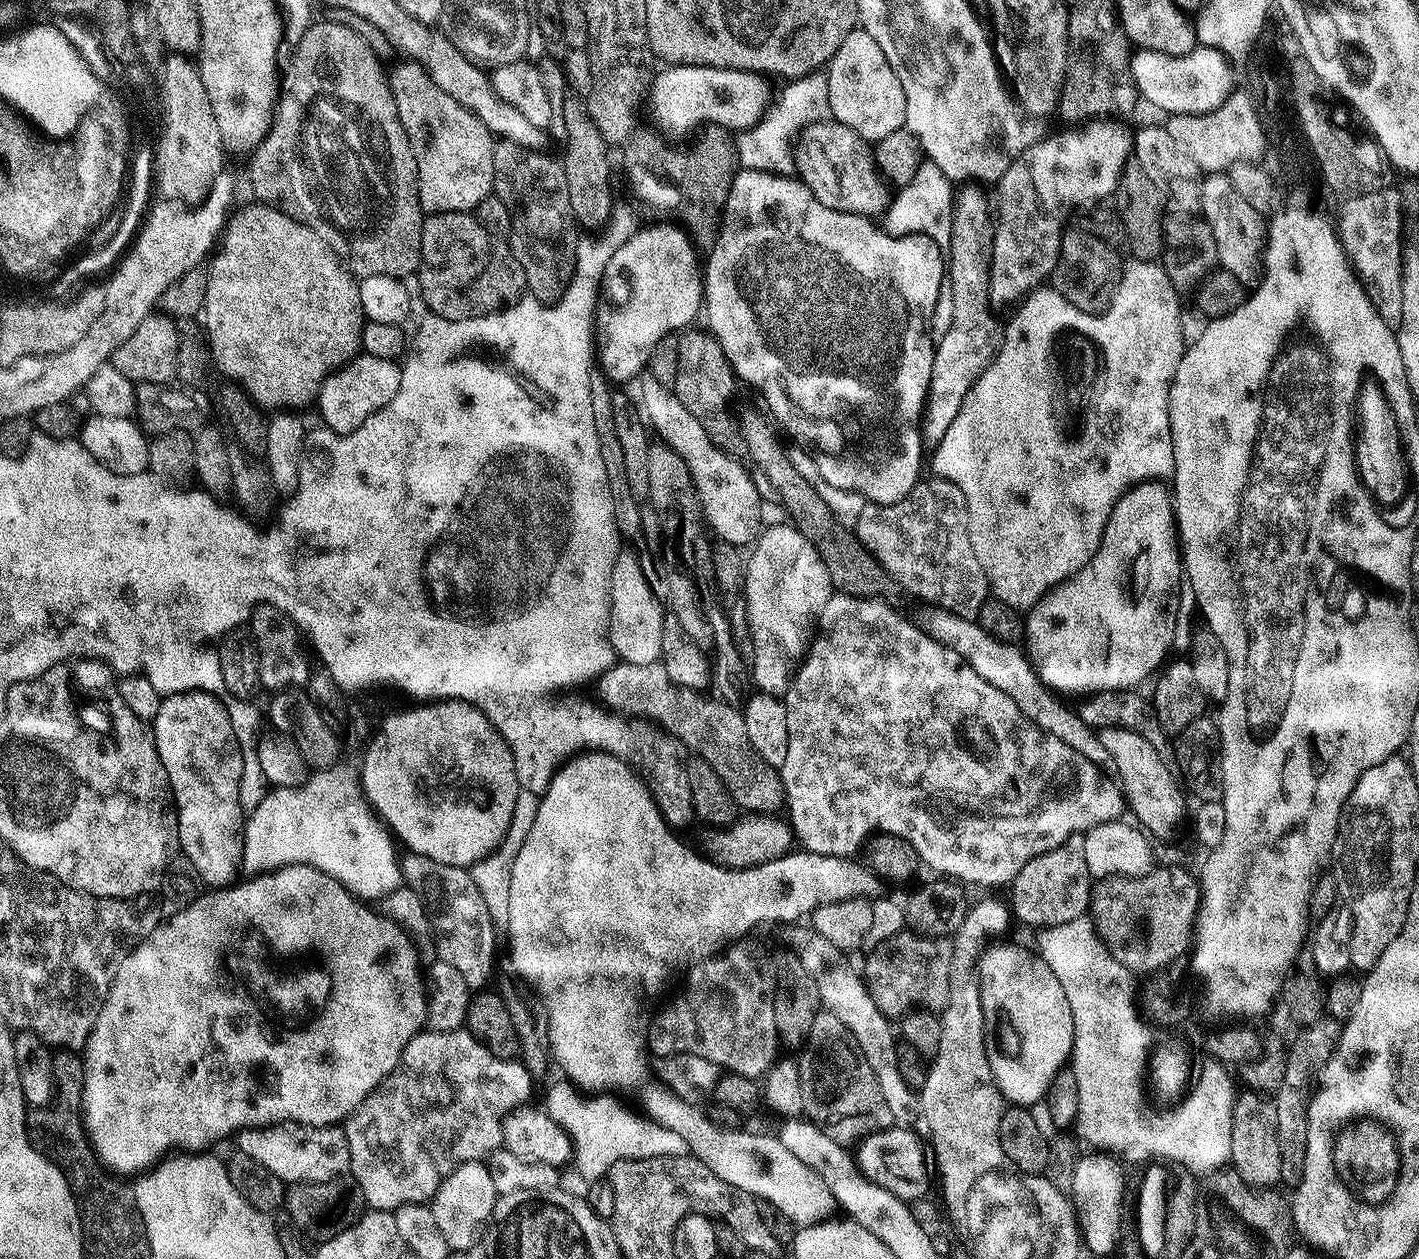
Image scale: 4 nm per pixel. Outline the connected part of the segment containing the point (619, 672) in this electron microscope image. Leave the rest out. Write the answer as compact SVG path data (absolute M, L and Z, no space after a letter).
M617 662L598 677L599 703L621 717L647 718L658 728L663 728L684 743L689 753L710 762L722 778L726 790L732 795L733 805L749 813L776 814L785 807L784 787L780 773L759 756L747 737L745 713L735 704L725 704L704 692L695 692L676 684L666 674L664 665L626 664Z

